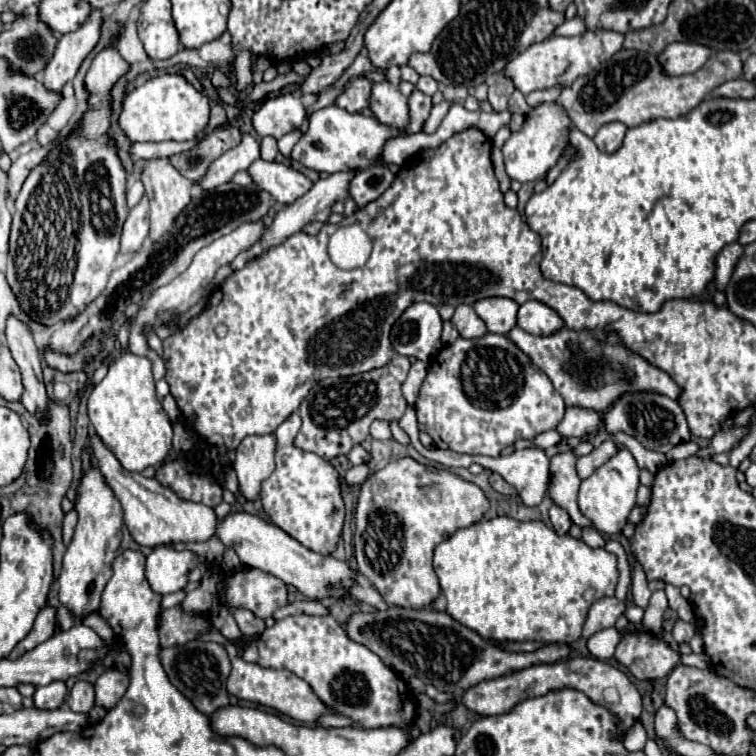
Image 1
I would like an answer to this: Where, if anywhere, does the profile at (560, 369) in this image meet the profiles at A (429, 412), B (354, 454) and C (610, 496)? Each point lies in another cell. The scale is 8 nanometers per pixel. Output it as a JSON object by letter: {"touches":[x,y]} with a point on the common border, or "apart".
{"A":{"touches":[538,367]},"B":"apart","C":"apart"}

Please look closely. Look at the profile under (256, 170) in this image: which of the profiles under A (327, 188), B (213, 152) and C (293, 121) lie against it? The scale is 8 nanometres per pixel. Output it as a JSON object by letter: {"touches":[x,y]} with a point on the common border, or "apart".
{"A":{"touches":[298,197]},"B":"apart","C":"apart"}

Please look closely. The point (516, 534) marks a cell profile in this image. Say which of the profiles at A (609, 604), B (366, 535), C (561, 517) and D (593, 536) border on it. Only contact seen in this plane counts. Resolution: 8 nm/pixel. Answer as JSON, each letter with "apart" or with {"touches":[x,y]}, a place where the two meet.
{"A":{"touches":[590,608]},"B":{"touches":[433,555]},"C":{"touches":[556,532]},"D":{"touches":[589,545]}}

